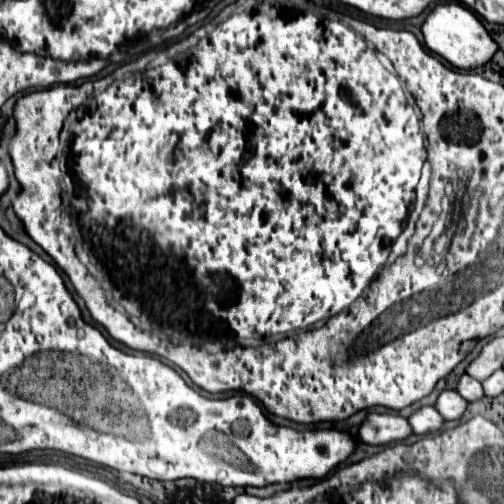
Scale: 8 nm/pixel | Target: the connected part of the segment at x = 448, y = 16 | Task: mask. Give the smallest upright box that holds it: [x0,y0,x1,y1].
[422,3,498,71]

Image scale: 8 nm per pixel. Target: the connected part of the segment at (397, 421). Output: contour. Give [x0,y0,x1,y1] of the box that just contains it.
[358,413,412,445]

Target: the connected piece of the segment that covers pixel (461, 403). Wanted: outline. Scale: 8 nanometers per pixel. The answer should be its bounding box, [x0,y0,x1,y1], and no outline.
[434,391,468,419]

